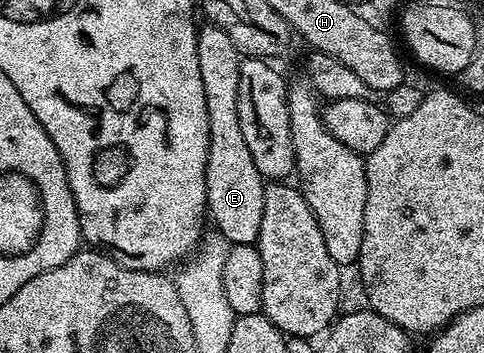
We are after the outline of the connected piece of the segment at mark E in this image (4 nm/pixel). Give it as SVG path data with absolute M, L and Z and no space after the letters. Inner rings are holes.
M208 23L197 30L197 54L199 76L203 79L203 95L207 99L207 127L209 150L207 151L207 210L212 228L230 245L256 245L259 223L263 223L263 199L265 178L259 175L251 150L243 140L239 128L239 67L243 60L227 31Z

